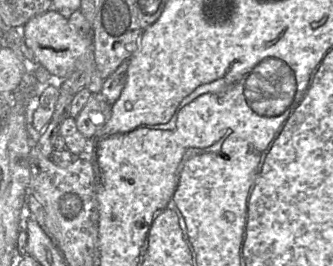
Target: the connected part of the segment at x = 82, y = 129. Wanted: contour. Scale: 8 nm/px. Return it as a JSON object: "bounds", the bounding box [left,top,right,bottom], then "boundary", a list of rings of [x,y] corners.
{"bounds":[76,93,112,139],"boundary":[[[91,93],[89,100],[78,114],[76,126],[78,131],[88,139],[94,139],[111,117],[112,105],[101,93]]]}

